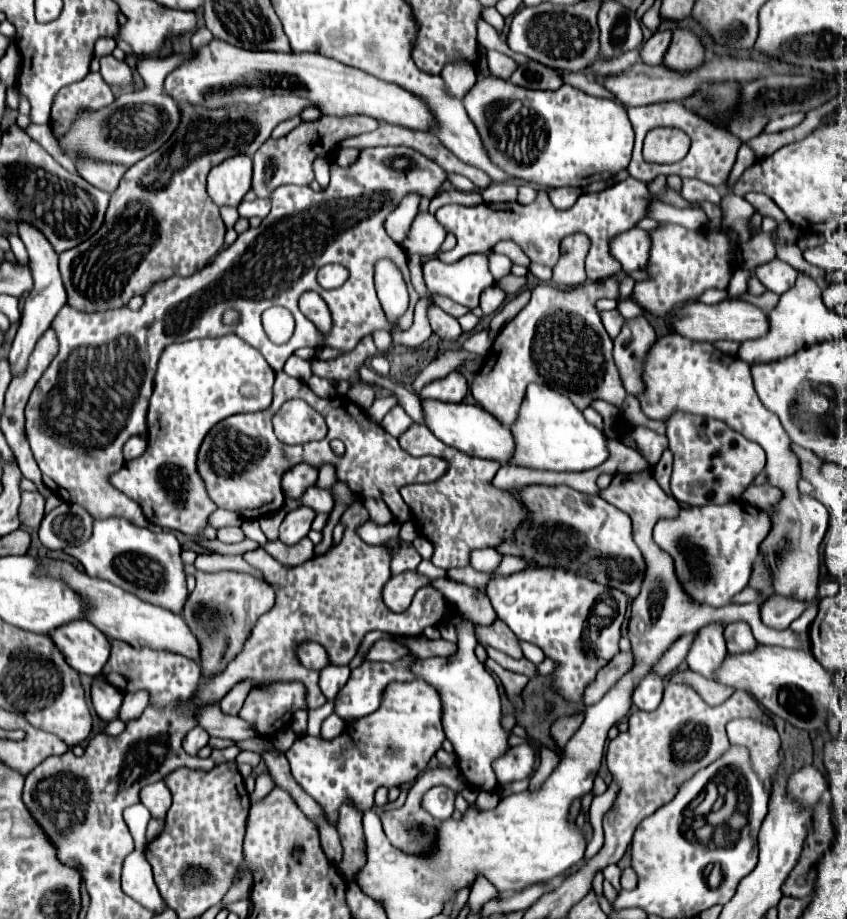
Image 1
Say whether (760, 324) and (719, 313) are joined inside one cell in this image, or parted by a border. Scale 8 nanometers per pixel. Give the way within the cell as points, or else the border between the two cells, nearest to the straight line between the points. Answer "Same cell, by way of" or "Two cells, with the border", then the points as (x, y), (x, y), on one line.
Same cell, by way of (725, 320)

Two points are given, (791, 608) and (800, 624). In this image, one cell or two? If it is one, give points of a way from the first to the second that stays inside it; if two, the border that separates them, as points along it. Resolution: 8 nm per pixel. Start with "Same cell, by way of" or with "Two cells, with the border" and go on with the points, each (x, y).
Two cells, with the border (788, 630), (790, 624), (796, 618), (802, 617), (802, 614), (816, 600)

